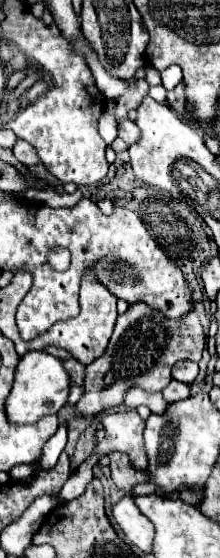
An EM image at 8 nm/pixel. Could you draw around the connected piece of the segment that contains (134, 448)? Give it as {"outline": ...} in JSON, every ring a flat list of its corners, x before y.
{"outline":[[126,408,102,416,102,426,106,430,106,436,100,444,96,444,92,454,84,460,84,466,92,468,100,460,100,456,108,456,112,452,124,452,130,454,132,464,138,470,148,468,148,456,142,438,144,420,138,416,134,408]]}

